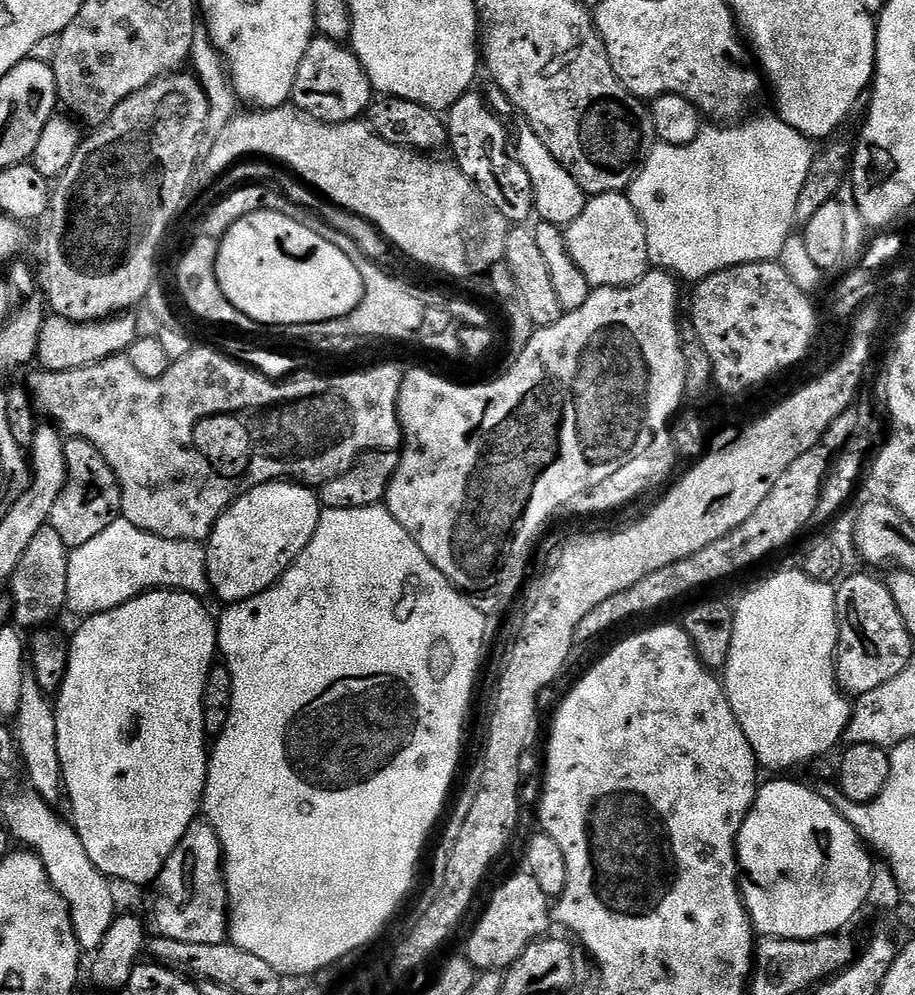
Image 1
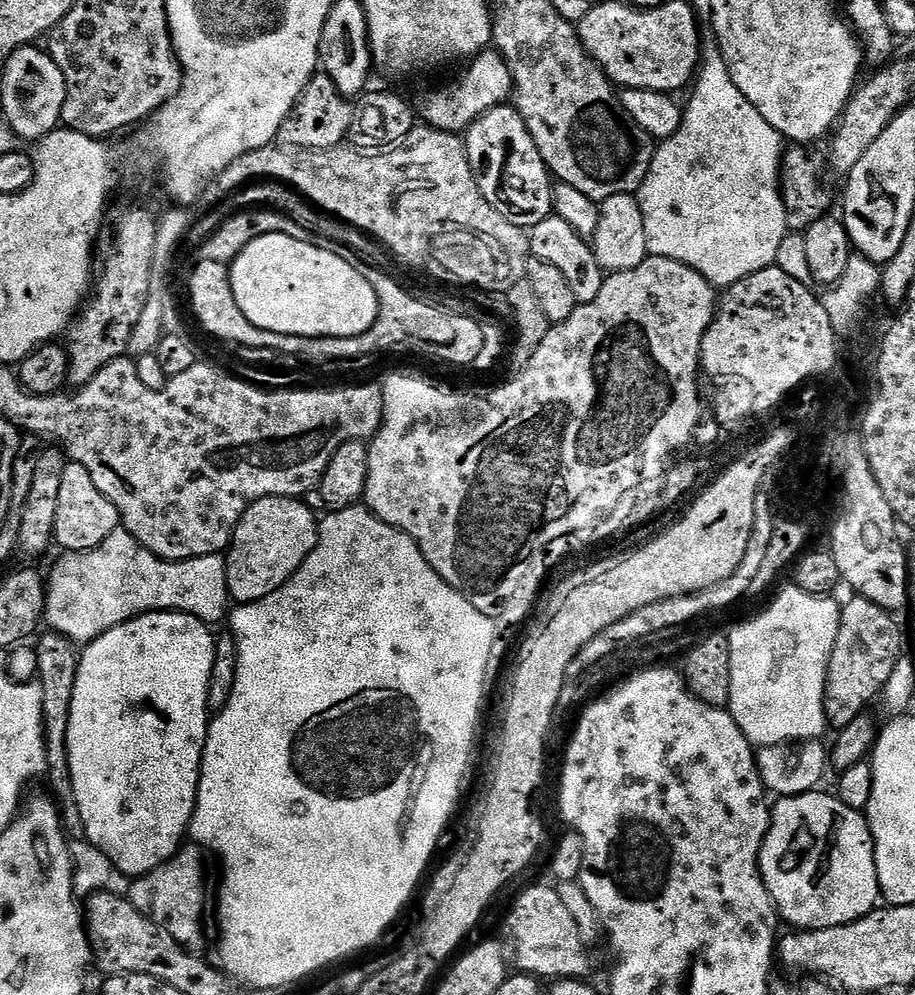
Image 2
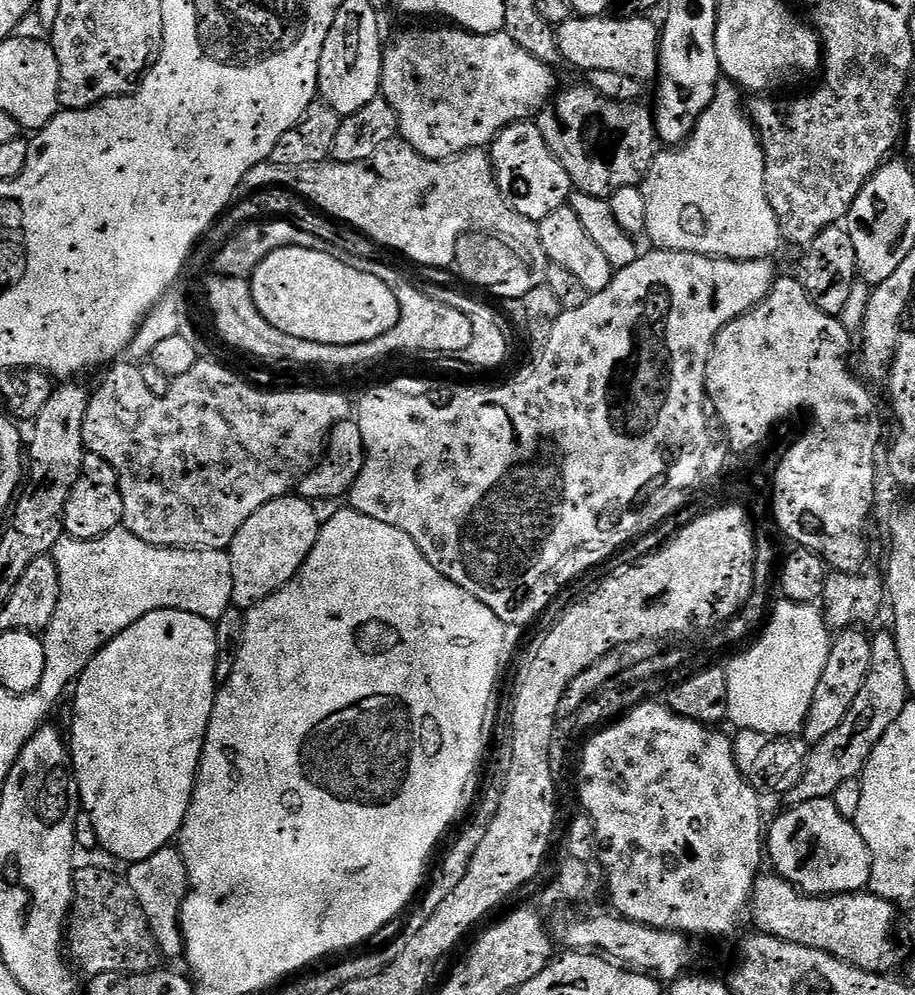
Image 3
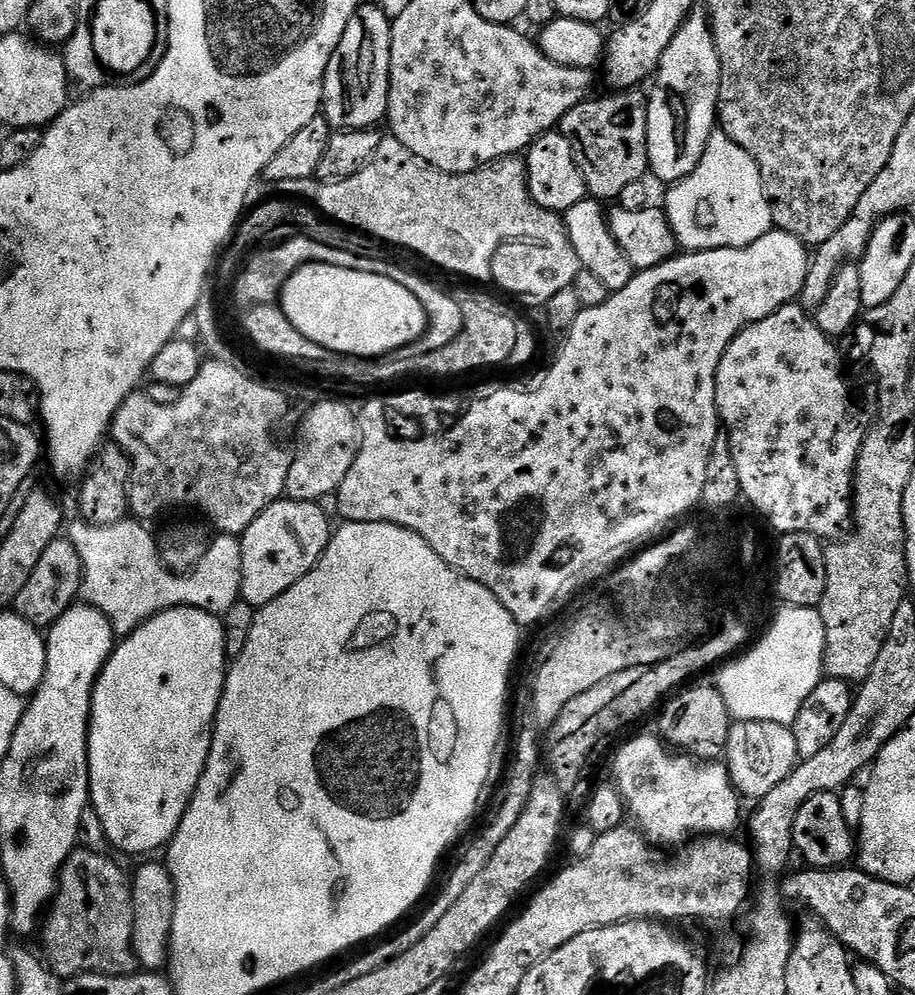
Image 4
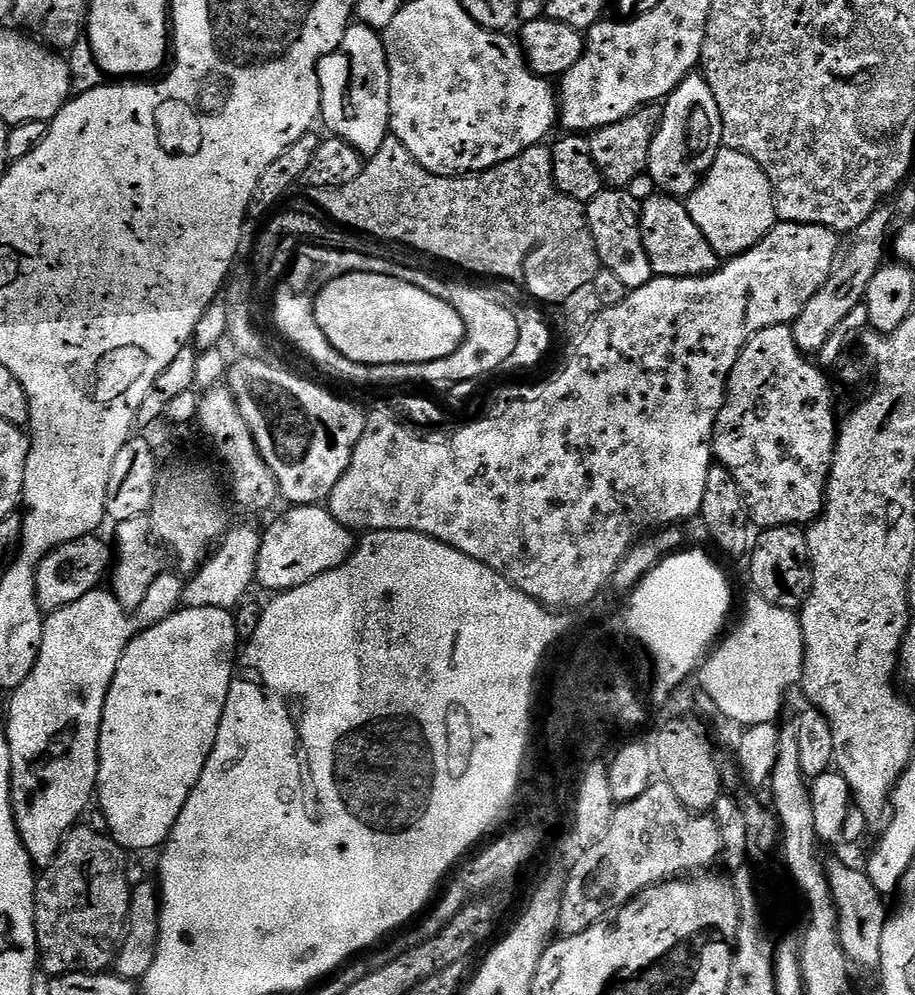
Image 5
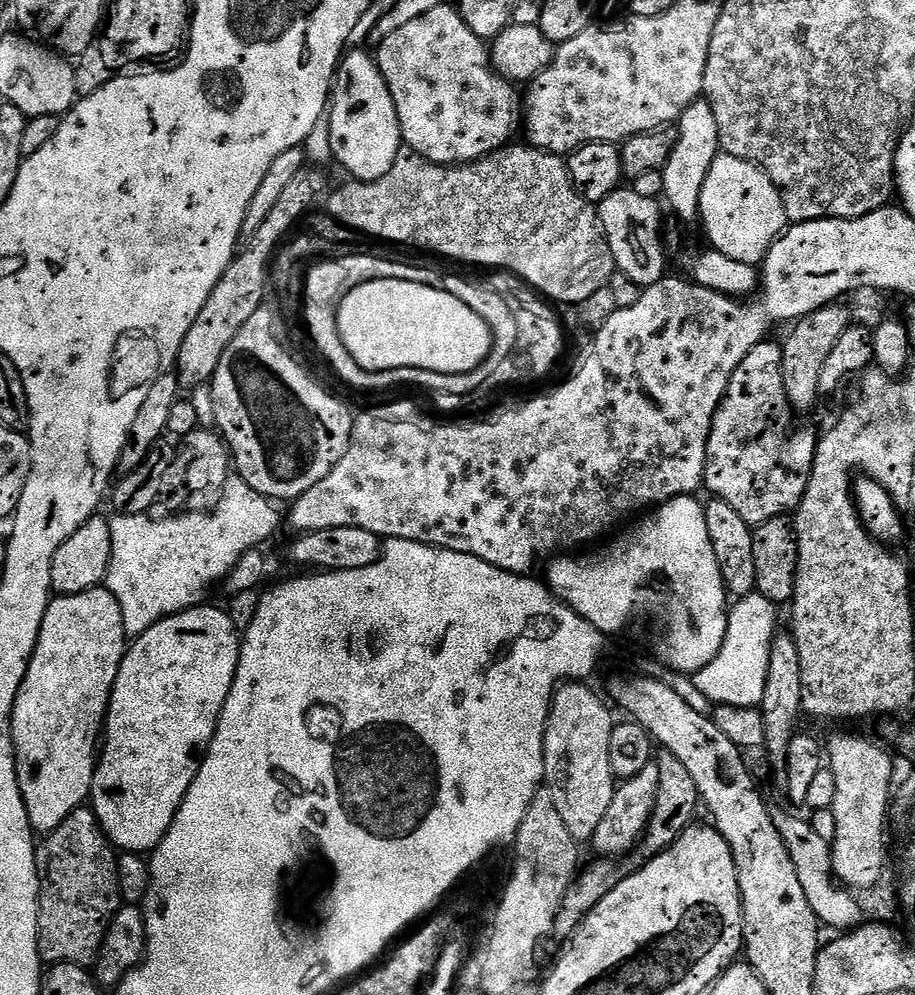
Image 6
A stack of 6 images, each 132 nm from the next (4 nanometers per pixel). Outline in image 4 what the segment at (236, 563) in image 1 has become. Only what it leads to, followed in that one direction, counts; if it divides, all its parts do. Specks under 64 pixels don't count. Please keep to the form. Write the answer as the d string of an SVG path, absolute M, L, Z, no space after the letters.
M276 500L254 522L250 522L243 536L239 537L242 550L242 586L240 600L257 610L264 608L274 598L286 594L294 582L306 578L310 570L322 558L332 536L333 525L328 525L328 516L314 500Z

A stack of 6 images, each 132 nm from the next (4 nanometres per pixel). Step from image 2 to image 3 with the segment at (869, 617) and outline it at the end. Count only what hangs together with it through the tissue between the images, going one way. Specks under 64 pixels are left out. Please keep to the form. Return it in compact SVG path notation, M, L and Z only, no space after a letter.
M859 627L846 628L833 639L832 648L828 651L826 670L818 682L818 690L814 690L812 705L802 729L803 739L809 745L822 742L822 738L834 734L834 730L842 726L846 714L850 714L850 706L854 706L854 698L858 698L866 682L872 661L872 642L869 633L864 632L867 631Z

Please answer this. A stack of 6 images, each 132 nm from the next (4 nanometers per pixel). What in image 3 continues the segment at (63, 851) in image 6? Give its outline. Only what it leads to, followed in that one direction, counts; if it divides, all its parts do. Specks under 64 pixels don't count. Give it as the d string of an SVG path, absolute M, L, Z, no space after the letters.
M94 868L78 869L75 873L76 893L72 895L72 911L66 925L66 952L71 963L77 969L80 967L88 978L102 974L137 976L157 971L162 963L160 947L150 930L150 922L146 922L146 914L142 914L142 906L127 879L107 870Z

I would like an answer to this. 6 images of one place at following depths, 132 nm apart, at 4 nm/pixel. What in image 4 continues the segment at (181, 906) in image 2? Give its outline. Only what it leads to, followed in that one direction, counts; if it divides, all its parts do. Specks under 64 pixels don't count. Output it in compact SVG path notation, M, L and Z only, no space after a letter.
M163 863L144 864L130 880L132 886L132 954L145 972L159 973L170 964L172 919L176 905L176 887Z

